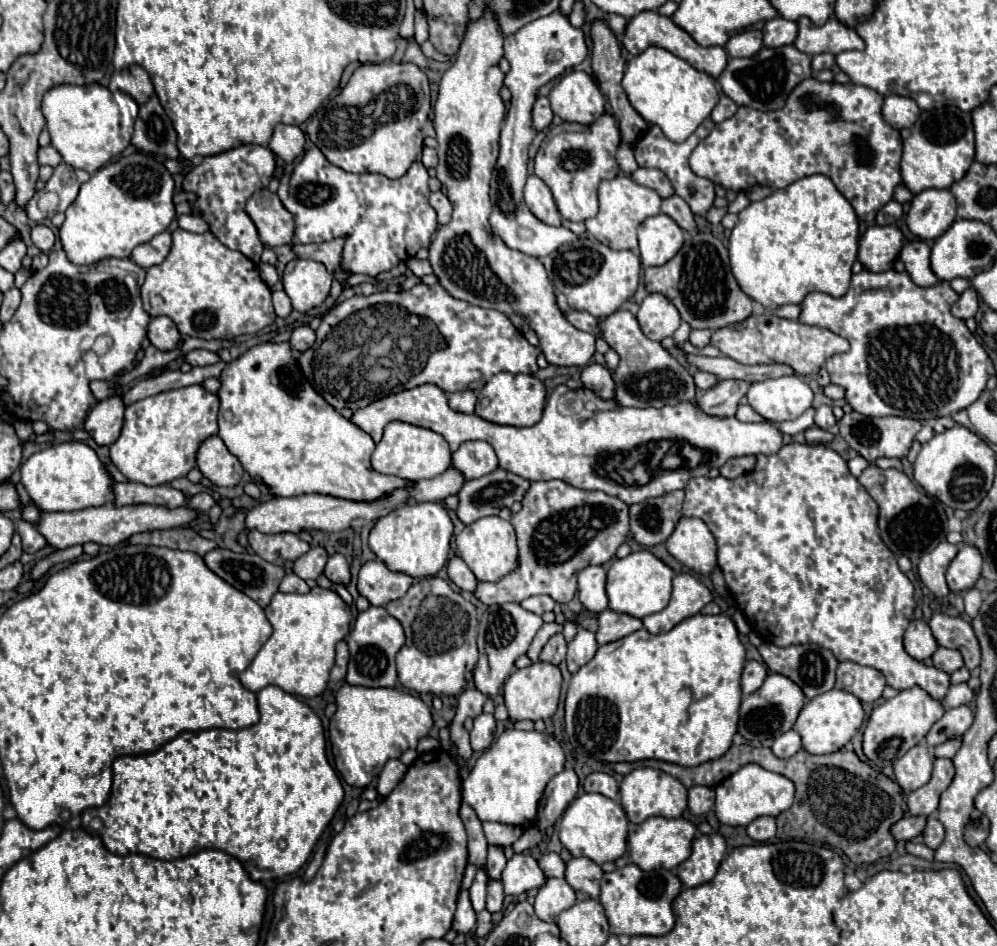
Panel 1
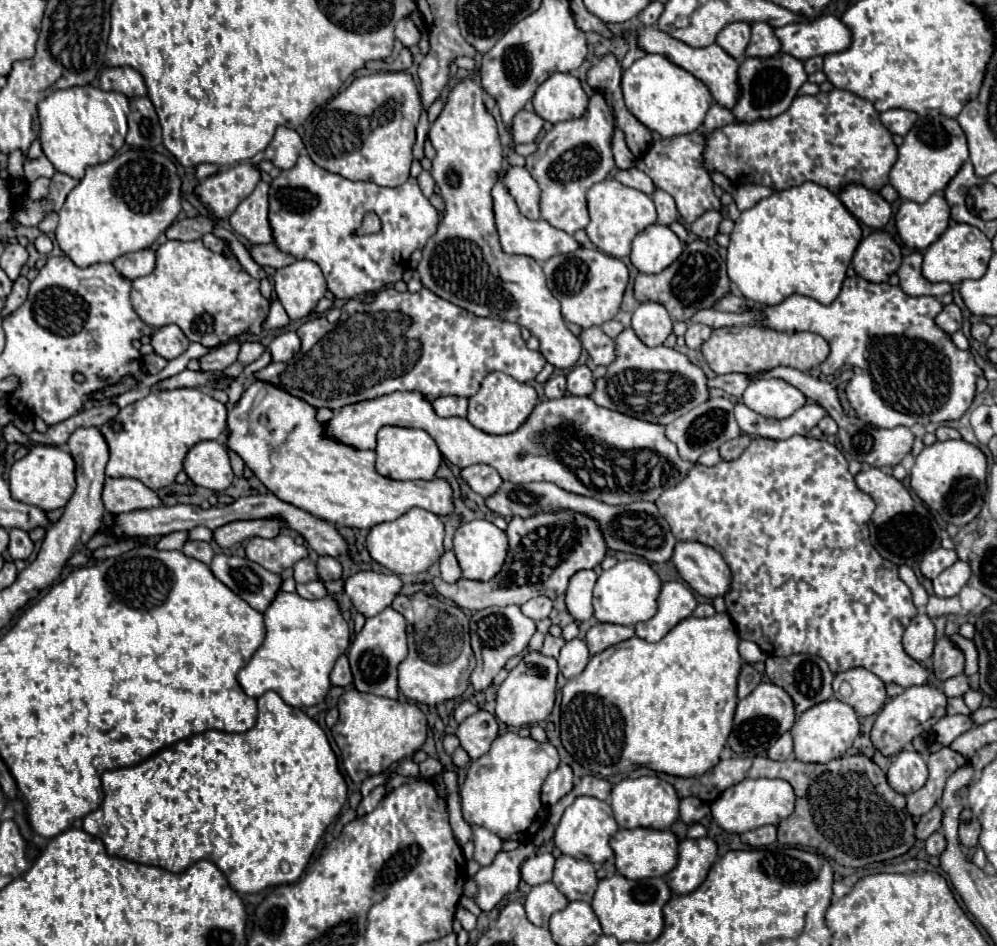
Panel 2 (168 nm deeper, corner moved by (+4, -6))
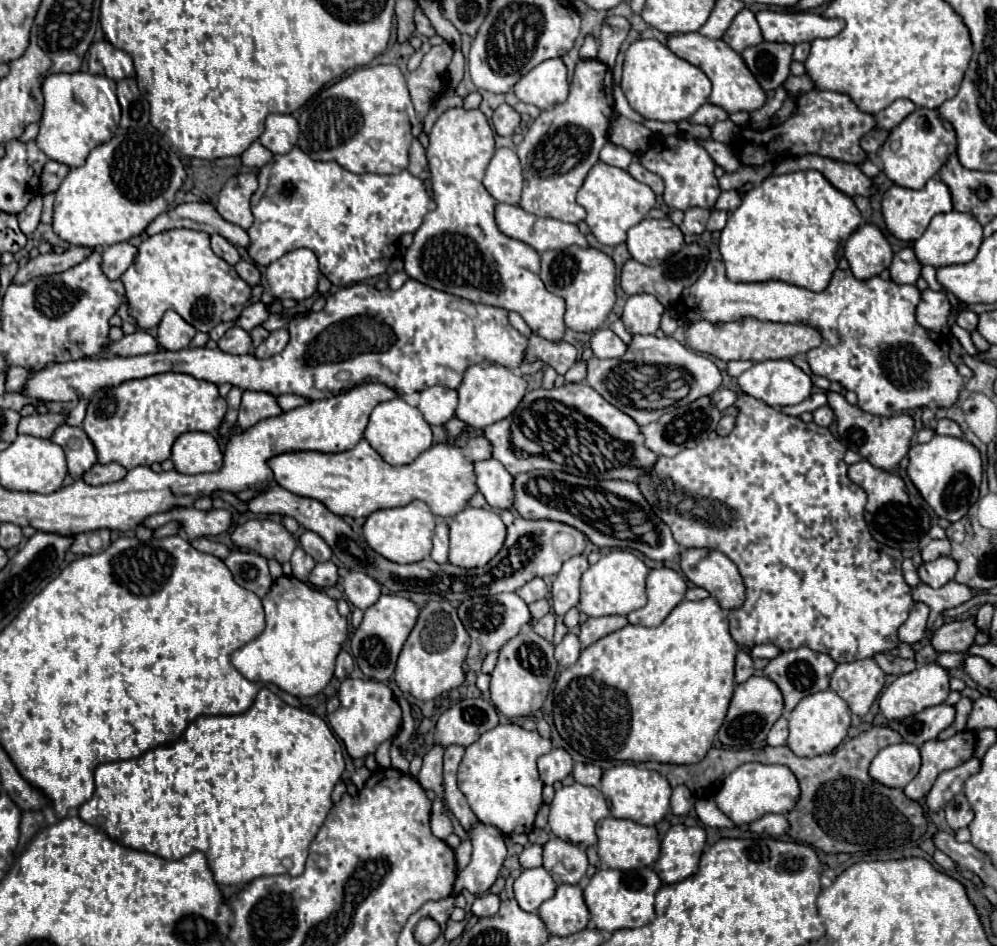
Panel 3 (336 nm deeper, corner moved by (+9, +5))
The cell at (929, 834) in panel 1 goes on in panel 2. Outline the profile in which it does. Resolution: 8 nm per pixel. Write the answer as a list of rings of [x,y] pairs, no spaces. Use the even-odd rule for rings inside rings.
[[[934,833],[928,837],[928,841],[926,841],[926,853],[928,855],[942,855],[944,849],[946,849],[946,839],[942,833]]]

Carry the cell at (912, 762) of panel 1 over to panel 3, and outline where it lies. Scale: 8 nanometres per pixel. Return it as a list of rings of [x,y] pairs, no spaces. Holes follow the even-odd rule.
[[[907,742],[883,748],[871,762],[869,774],[891,788],[905,788],[919,772],[919,748]]]

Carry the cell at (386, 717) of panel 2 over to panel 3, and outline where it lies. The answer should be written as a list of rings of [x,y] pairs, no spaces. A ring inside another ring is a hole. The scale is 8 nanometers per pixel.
[[[347,678],[339,686],[339,708],[329,714],[333,732],[343,740],[351,758],[367,758],[379,744],[389,740],[401,728],[401,706],[395,702],[387,684],[377,680]]]

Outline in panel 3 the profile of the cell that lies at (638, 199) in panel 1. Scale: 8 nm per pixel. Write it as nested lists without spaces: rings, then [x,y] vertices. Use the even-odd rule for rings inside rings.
[[[597,162],[577,192],[577,202],[587,210],[585,222],[593,236],[605,246],[617,246],[627,240],[627,230],[641,222],[655,206],[655,194],[647,184],[637,182],[629,172],[605,162]]]

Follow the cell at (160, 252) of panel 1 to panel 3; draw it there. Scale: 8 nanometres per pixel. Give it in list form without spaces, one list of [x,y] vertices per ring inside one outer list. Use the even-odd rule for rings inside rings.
[[[131,242],[113,244],[113,246],[107,246],[101,256],[103,256],[103,272],[111,280],[115,280],[115,278],[121,278],[121,274],[133,264],[137,256],[137,246],[133,246]]]

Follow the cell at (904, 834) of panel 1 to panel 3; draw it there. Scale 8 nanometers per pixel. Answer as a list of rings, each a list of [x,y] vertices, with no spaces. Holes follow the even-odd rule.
[[[971,758],[957,768],[941,772],[939,778],[935,780],[931,792],[927,794],[927,810],[929,812],[943,810],[951,802],[951,798],[955,798],[963,790],[965,778],[975,774],[979,768],[981,768],[981,762],[977,758]]]

